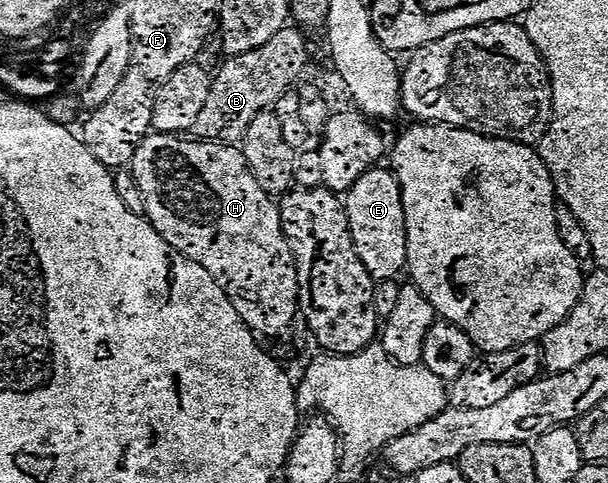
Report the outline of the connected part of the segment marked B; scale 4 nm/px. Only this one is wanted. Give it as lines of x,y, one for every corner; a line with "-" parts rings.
289,26
274,34
266,46
231,57
229,64
215,73
210,98
194,129
195,139
243,145
254,118
276,106
288,91
291,93
301,83
300,75
308,68
308,40
303,35
307,36
299,27

